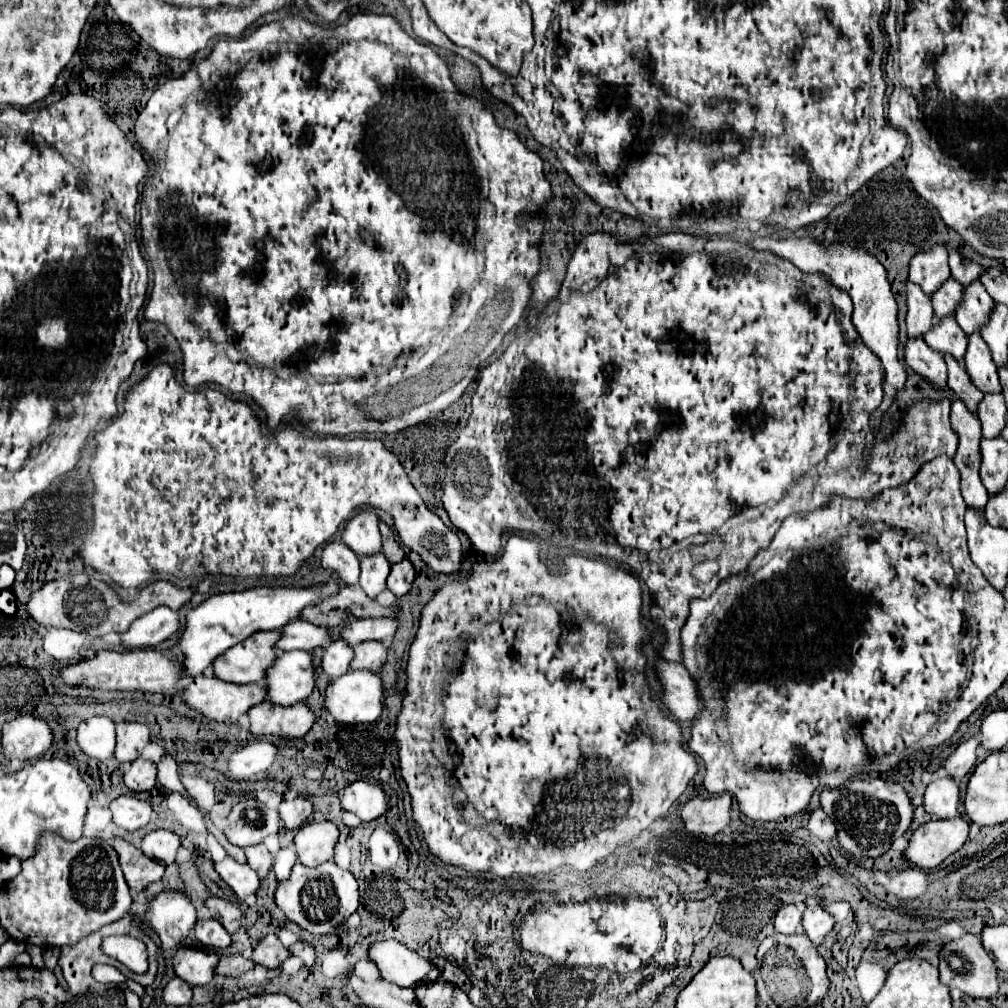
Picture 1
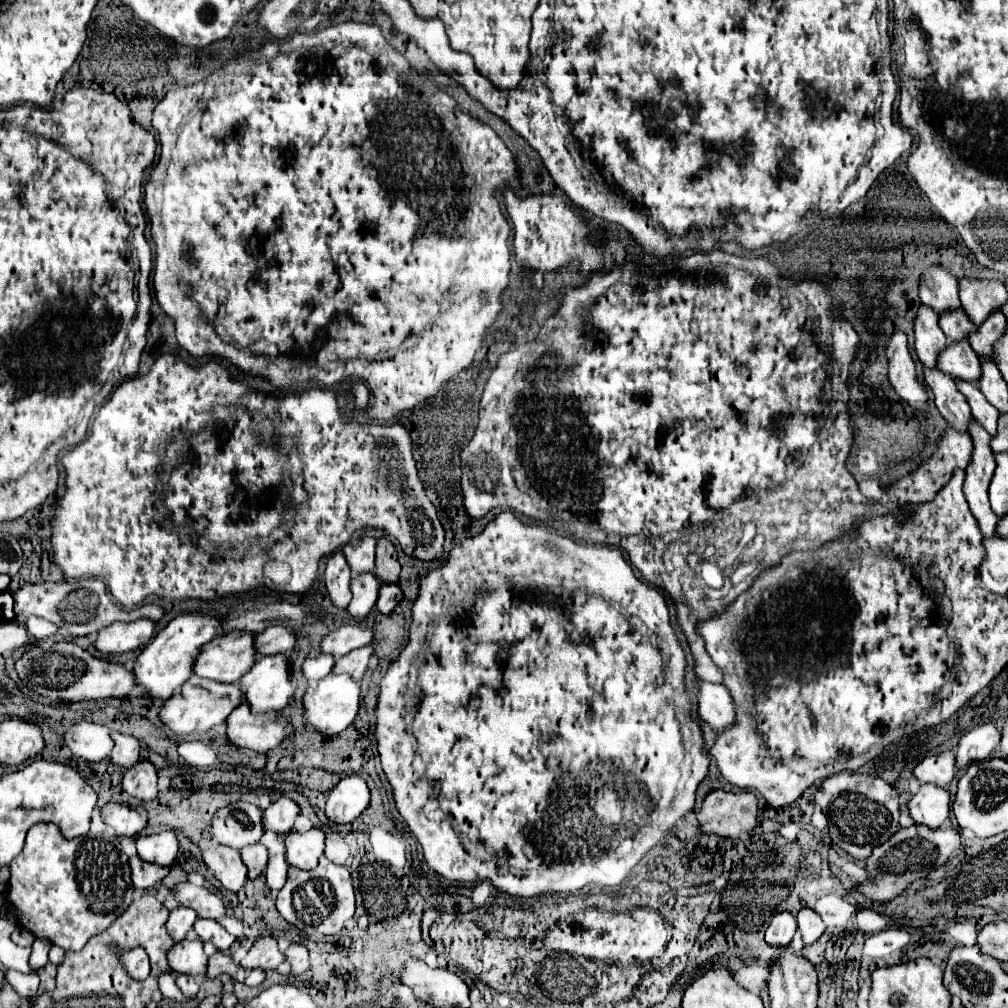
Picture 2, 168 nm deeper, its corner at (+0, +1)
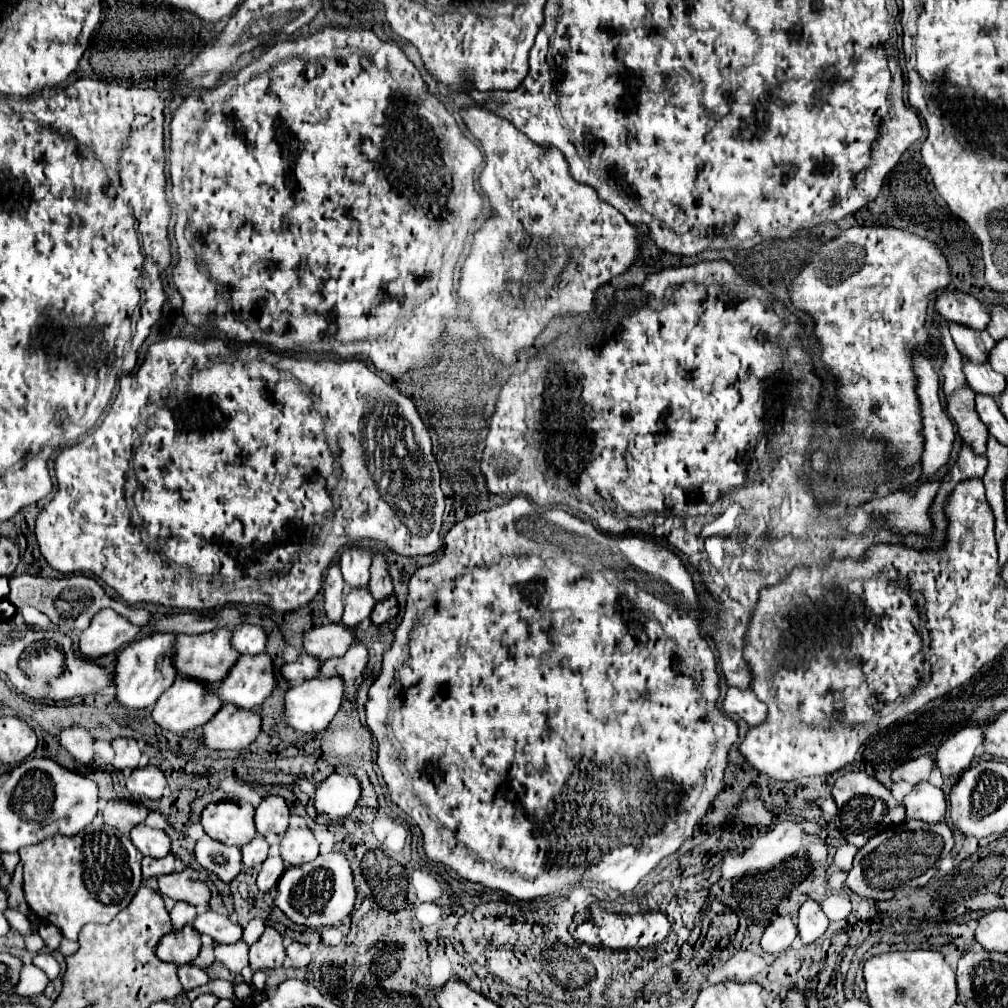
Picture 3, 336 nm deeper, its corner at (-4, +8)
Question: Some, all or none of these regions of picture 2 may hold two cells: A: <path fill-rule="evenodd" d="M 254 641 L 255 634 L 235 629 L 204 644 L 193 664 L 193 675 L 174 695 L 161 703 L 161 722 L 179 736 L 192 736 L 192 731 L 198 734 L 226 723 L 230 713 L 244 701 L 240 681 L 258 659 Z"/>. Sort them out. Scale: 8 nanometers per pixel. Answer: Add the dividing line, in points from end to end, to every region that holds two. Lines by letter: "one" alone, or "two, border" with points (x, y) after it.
A: two, border (193, 674), (219, 682), (239, 683)

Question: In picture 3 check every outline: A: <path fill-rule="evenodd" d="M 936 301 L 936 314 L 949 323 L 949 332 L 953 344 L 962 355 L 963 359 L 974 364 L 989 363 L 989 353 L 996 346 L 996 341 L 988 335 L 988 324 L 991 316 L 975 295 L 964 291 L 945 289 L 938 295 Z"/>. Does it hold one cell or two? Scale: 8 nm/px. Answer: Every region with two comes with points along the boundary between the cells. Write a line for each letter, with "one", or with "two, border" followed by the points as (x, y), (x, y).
A: two, border (949, 323), (961, 323), (970, 328), (986, 331)

